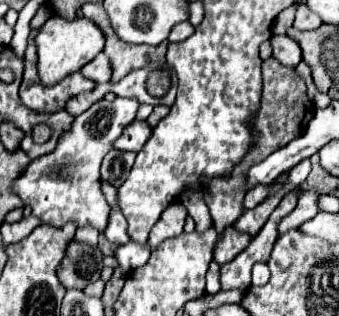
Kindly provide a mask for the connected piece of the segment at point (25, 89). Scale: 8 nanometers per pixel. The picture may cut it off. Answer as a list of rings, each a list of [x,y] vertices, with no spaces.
[[[34,30],[30,32],[30,40],[28,40],[28,50],[26,50],[26,58],[24,58],[24,76],[22,76],[22,84],[20,84],[20,98],[22,102],[36,112],[58,112],[62,108],[66,108],[66,102],[82,92],[90,92],[94,90],[94,82],[84,78],[80,72],[64,78],[62,82],[54,84],[54,86],[42,86],[38,72],[36,72],[36,48],[34,48]]]

